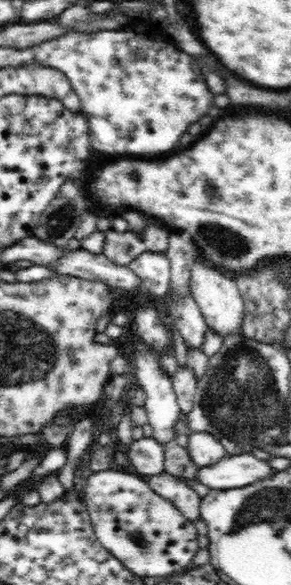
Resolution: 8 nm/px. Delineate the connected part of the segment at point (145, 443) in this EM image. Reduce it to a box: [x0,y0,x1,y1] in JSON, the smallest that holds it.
[126,437,165,476]

